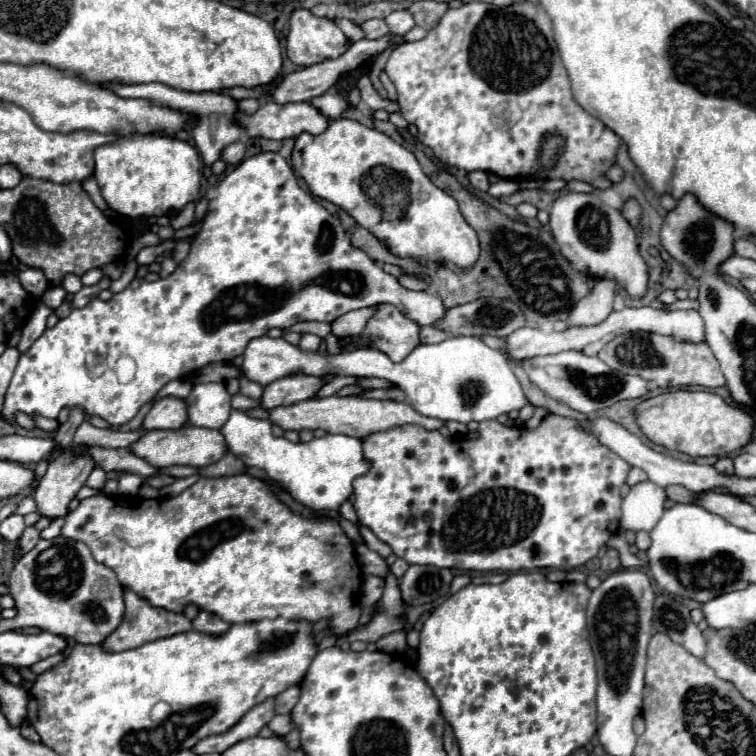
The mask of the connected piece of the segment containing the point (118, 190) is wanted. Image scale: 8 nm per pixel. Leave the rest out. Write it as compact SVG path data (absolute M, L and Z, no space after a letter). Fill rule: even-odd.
M128 135L116 143L106 143L94 151L94 177L108 207L132 219L150 219L176 213L198 199L200 155L176 137L168 135Z

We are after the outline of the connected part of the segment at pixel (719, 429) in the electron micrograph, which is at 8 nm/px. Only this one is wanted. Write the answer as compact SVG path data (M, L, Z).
M668 391L638 403L634 415L640 431L652 443L690 457L724 457L742 449L752 433L752 419L744 409L730 407L722 397L708 391Z

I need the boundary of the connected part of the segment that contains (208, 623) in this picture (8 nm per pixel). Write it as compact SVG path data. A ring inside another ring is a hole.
M200 611L198 617L192 621L192 625L194 625L196 631L206 633L206 635L212 635L212 637L224 635L230 629L230 623L222 621L220 617L216 617L212 613L206 613L206 611Z

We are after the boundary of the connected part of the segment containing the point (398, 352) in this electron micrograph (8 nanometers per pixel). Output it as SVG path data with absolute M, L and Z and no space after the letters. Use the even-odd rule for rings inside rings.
M390 303L376 305L376 313L368 319L362 335L368 339L368 345L352 341L344 345L344 351L370 347L384 351L394 361L402 361L420 345L420 325Z

